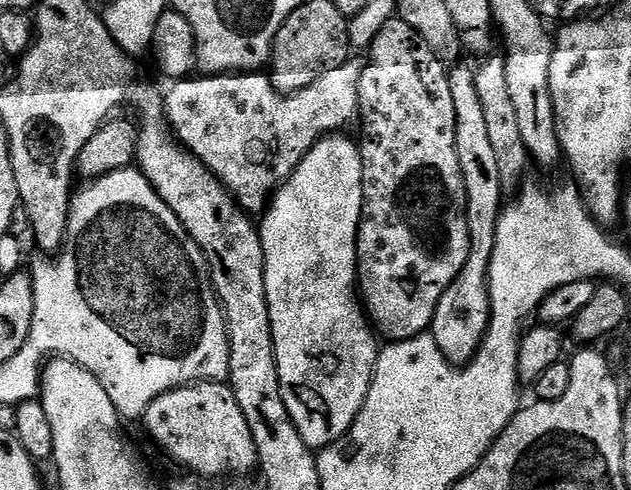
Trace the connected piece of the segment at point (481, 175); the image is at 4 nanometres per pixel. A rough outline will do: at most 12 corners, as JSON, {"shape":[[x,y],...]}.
{"shape":[[449,71],[470,251],[429,333],[452,366],[490,326],[504,191],[475,71]]}

